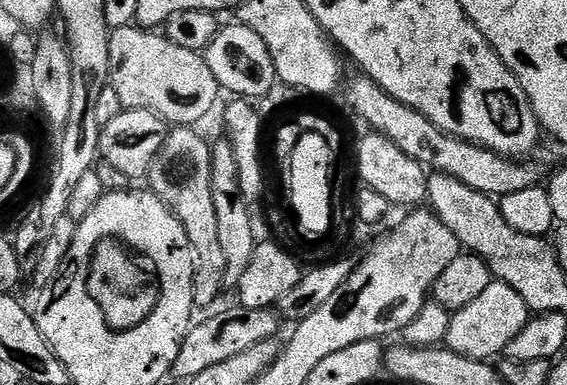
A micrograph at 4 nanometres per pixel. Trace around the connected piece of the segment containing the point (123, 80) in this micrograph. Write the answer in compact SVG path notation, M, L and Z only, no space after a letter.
M139 25L117 27L110 34L110 88L116 92L121 105L130 111L152 111L169 125L196 125L212 111L222 89L210 73L207 58L201 52L182 49L170 41L167 34L157 33Z

